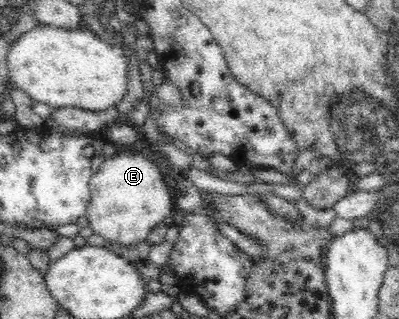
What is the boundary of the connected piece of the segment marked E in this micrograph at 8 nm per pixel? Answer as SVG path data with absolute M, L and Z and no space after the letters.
M136 151L136 153L117 153L104 159L100 165L100 170L91 178L89 183L91 198L87 205L87 213L84 215L85 224L88 225L92 233L100 235L108 243L116 245L134 245L145 241L150 230L158 226L166 215L174 213L172 211L172 189L162 179L162 173L158 169L158 157L148 155L146 151Z

